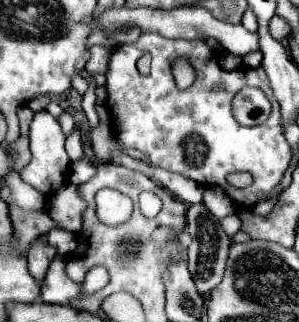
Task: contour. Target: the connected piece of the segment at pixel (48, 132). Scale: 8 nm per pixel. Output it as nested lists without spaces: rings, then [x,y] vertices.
[[[46,110],[36,112],[34,120],[30,124],[30,152],[32,152],[32,160],[30,164],[20,172],[20,178],[34,186],[38,192],[54,192],[56,184],[64,184],[66,178],[70,176],[70,162],[68,162],[68,154],[64,150],[64,134],[60,130],[58,120],[48,114]]]

